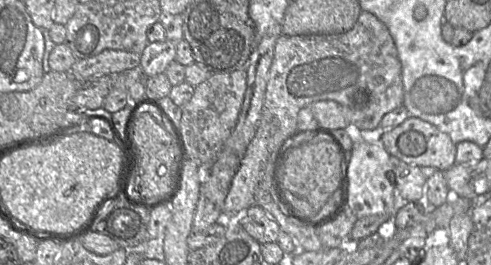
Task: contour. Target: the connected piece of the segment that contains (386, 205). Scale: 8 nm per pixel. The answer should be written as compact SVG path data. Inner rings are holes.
M381 140L373 143L360 141L353 143L350 162L347 163L348 202L349 208L358 219L367 216L393 216L395 214L393 184L387 177L392 171L391 154L389 154Z

